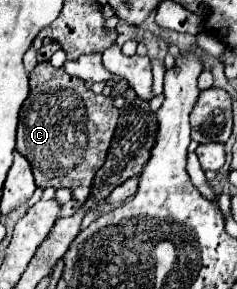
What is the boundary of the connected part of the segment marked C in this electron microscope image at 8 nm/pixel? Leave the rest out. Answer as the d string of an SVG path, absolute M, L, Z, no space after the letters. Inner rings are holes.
M39 62L29 78L31 92L19 116L17 152L29 160L37 186L65 186L73 190L77 200L85 202L95 172L107 158L119 110L109 96L95 94L85 88L83 80L63 74L61 68L53 68L49 62Z

